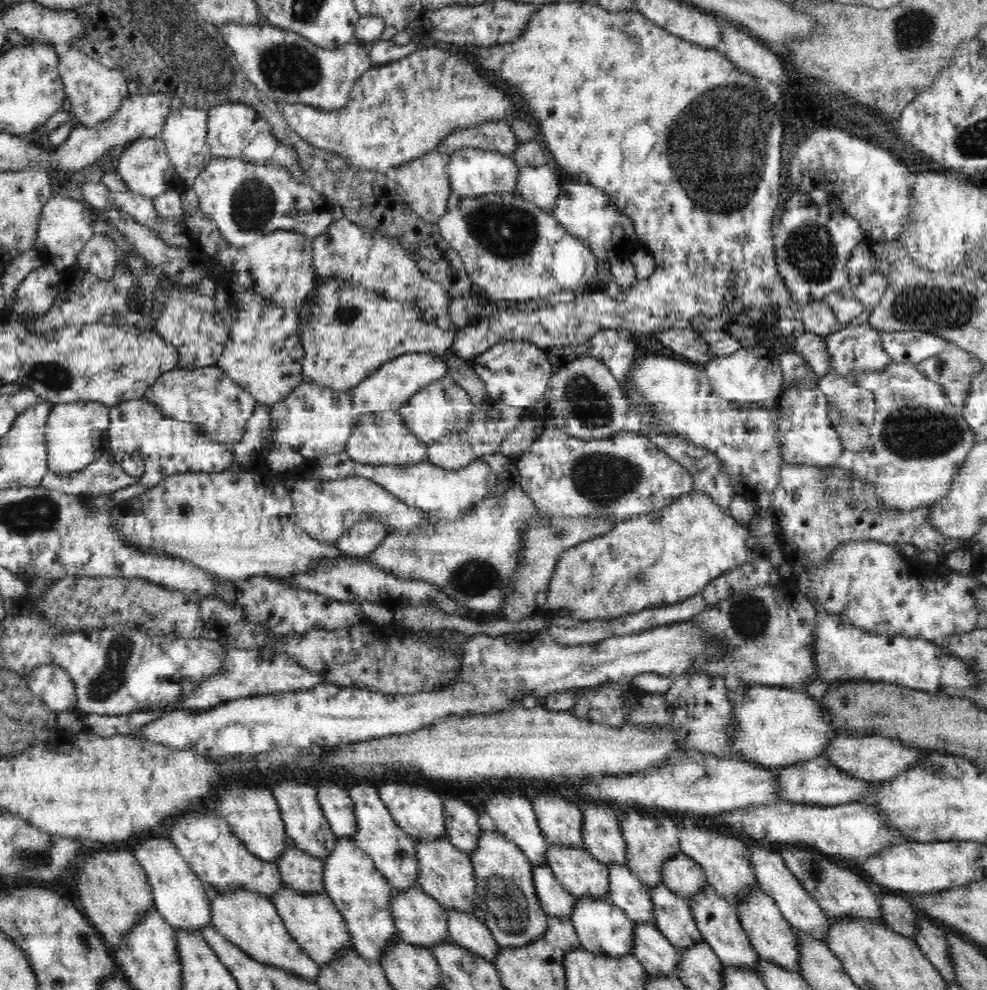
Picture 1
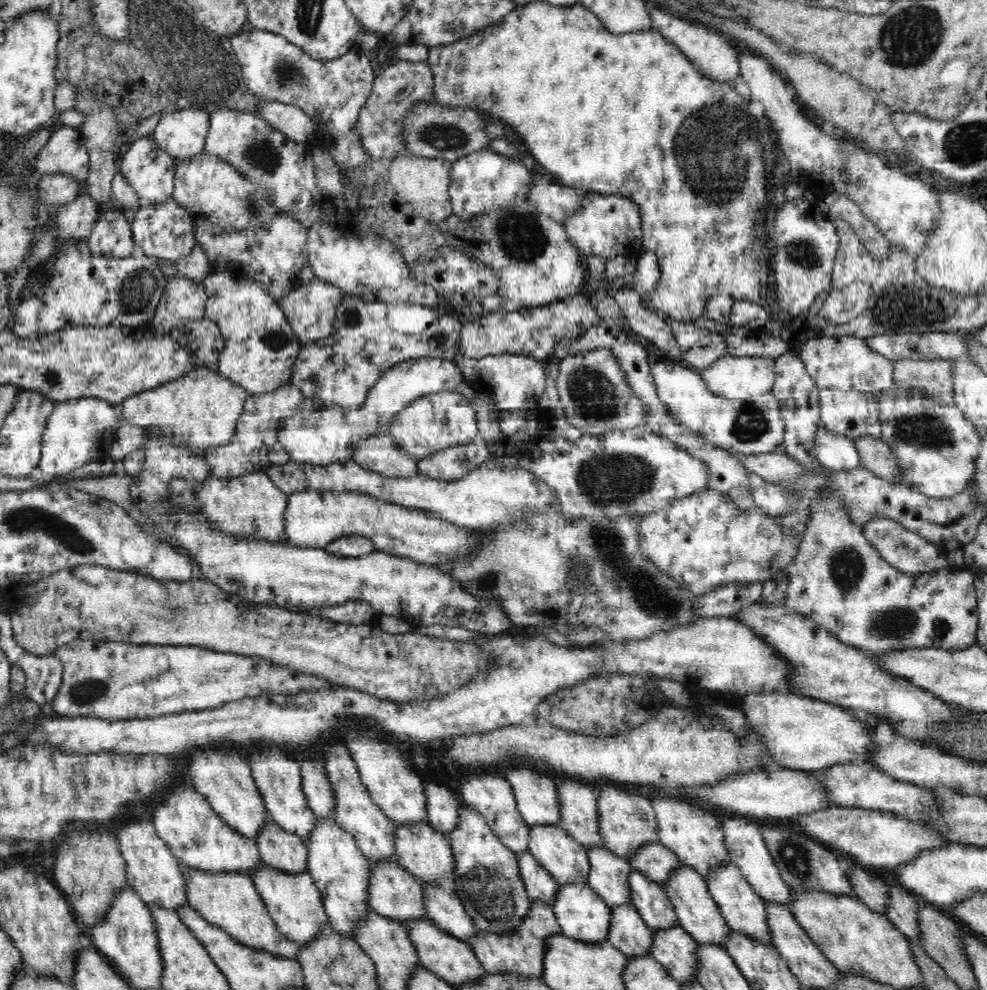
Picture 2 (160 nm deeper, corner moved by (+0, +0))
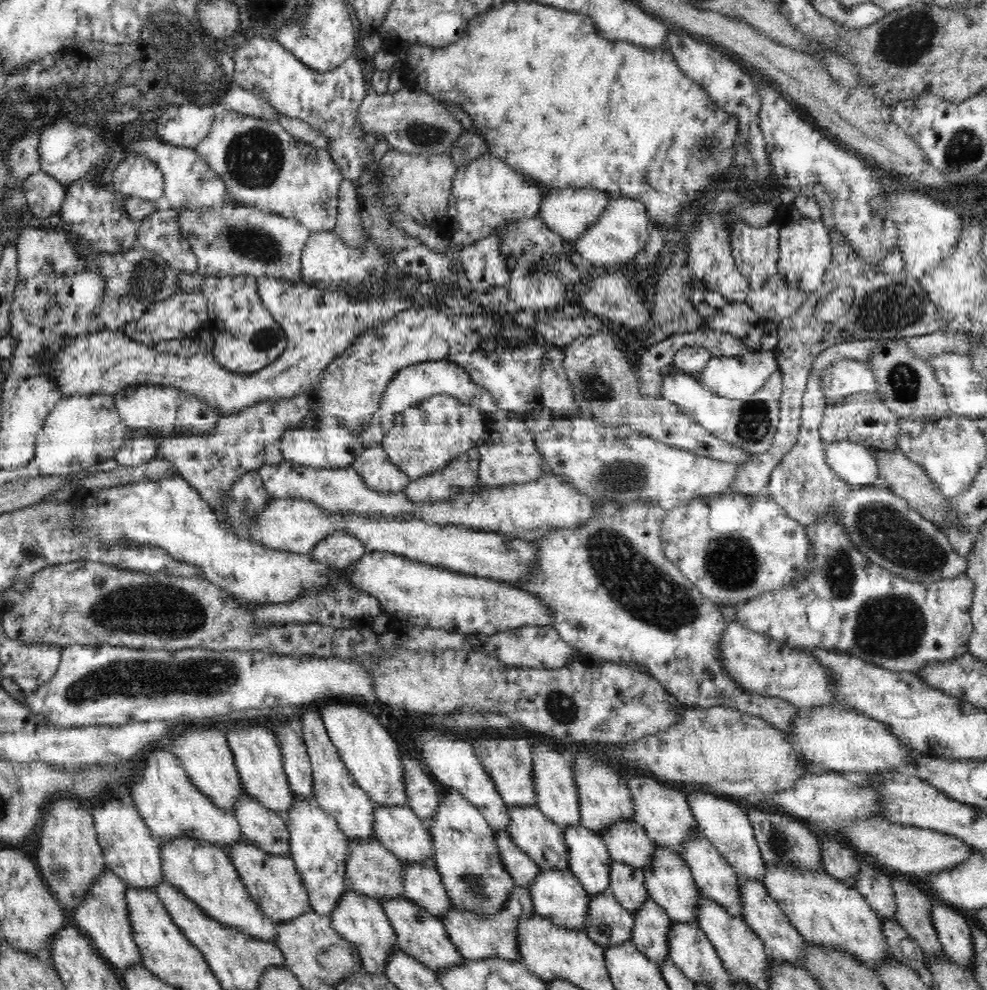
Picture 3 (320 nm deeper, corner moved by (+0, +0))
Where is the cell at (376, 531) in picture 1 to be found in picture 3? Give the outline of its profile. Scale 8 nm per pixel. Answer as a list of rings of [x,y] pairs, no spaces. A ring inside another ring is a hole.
[[[332,531],[314,546],[309,555],[320,564],[330,568],[347,568],[356,563],[367,549],[355,536],[346,531]]]

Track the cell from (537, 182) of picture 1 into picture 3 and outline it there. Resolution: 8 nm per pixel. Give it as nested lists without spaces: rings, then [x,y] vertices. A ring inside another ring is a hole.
[[[594,187],[580,188],[549,188],[549,193],[543,194],[540,210],[537,216],[543,220],[543,223],[559,234],[568,244],[573,245],[578,236],[582,236],[586,232],[586,228],[590,228],[592,224],[606,210],[606,204],[611,198],[602,190]]]

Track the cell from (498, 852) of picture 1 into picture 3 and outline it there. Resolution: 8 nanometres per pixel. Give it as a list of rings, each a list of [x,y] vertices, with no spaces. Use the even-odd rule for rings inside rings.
[[[444,789],[431,823],[430,835],[434,839],[432,866],[437,870],[452,903],[463,910],[491,915],[504,908],[514,880],[508,875],[498,851],[494,830],[486,817],[470,801],[454,789]]]

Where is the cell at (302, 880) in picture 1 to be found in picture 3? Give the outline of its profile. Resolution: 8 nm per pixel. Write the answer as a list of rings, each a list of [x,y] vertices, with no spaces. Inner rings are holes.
[[[242,793],[233,815],[242,835],[260,851],[275,856],[290,856],[290,831],[282,816],[263,807],[248,793]]]

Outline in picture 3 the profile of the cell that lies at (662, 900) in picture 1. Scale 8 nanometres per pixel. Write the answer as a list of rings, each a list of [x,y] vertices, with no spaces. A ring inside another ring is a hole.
[[[612,862],[610,868],[610,891],[622,907],[633,914],[650,898],[641,868],[620,862]]]

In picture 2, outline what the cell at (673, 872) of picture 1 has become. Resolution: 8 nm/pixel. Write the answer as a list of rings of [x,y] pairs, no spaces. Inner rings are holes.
[[[658,841],[650,842],[648,846],[644,843],[644,848],[638,850],[628,863],[631,868],[662,886],[668,882],[669,877],[674,874],[674,870],[682,864],[682,861]]]

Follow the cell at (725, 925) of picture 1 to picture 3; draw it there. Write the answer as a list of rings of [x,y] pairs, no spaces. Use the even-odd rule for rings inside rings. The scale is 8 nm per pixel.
[[[657,844],[656,850],[654,850],[654,856],[652,856],[650,868],[643,868],[642,870],[650,899],[654,900],[666,911],[672,921],[696,925],[698,898],[702,895],[700,895],[700,891],[696,887],[696,882],[694,877],[692,877],[690,867],[681,858],[681,854]]]

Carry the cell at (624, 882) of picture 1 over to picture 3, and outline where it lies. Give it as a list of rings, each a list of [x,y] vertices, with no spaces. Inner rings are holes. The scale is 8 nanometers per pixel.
[[[585,826],[563,828],[570,871],[590,896],[610,891],[612,857],[600,836]]]

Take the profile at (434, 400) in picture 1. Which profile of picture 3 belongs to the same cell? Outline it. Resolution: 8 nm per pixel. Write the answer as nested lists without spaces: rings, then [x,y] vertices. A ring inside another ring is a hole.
[[[436,395],[398,414],[381,445],[410,482],[415,482],[442,470],[470,448],[477,448],[484,428],[484,415],[472,404],[464,405],[454,396]]]

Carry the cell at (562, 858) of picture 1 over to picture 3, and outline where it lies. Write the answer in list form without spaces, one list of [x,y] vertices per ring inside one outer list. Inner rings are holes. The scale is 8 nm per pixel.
[[[536,806],[507,807],[510,817],[508,835],[540,870],[570,870],[568,861],[568,844],[564,841],[564,830],[552,823],[548,817]]]

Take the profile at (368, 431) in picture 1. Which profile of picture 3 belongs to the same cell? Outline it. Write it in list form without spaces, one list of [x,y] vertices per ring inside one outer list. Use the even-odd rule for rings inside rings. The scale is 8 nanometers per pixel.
[[[381,444],[366,448],[351,467],[372,491],[402,492],[410,482],[406,472],[402,472],[402,469],[390,460]]]

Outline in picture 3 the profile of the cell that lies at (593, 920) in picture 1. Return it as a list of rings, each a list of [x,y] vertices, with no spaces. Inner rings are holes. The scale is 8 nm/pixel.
[[[542,870],[529,888],[534,903],[534,911],[540,916],[546,917],[550,922],[566,929],[582,929],[585,925],[587,910],[591,896],[580,885],[570,870]]]

